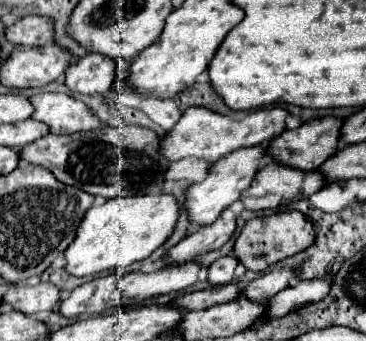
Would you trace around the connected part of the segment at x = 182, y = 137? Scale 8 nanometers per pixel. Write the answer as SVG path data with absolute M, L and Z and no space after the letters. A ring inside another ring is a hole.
M192 106L182 112L182 118L178 120L178 124L166 134L166 138L160 144L160 152L170 162L176 162L176 160L182 160L188 156L216 162L222 156L226 156L238 148L258 146L262 142L274 140L276 136L280 136L286 130L286 118L288 118L288 110L284 110L284 108L262 108L262 110L250 112L242 120L234 120L230 116L216 114L208 108L200 108L200 106L194 108Z

